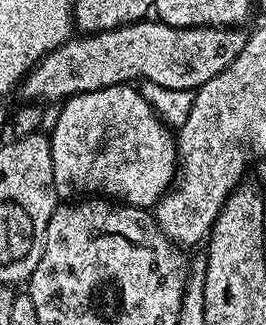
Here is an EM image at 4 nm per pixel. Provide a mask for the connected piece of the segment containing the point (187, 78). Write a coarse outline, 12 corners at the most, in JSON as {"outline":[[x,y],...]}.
{"outline":[[148,18],[82,34],[20,81],[24,102],[139,80],[194,92],[244,26]]}

